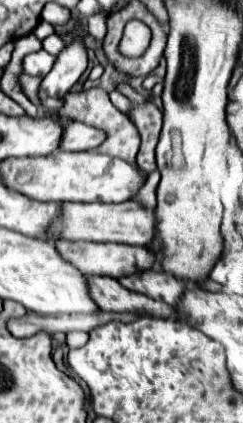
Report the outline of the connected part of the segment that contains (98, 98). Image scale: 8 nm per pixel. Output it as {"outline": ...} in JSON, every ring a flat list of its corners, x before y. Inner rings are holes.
{"outline":[[90,88,90,90,80,90,80,92,70,92,66,96,66,106,62,106,62,110,58,110,58,116,68,116,76,122,84,122,96,128,102,128,108,138,106,142,98,148,98,152,110,154,110,156,118,156,118,158,126,158,128,162,136,160,138,148,140,148,140,136,136,126,130,122,130,118,126,114,122,114,108,98,108,92,102,88]]}

